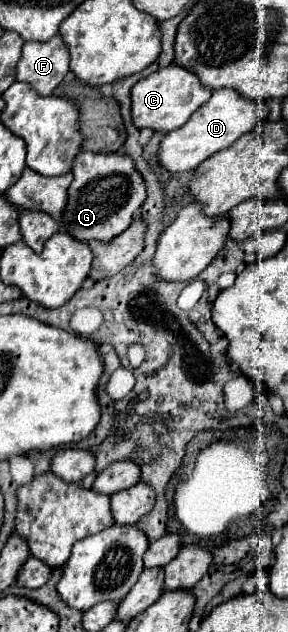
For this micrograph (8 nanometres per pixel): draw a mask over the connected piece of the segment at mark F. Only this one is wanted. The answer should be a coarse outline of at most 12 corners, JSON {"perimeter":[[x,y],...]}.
{"perimeter":[[60,33],[24,43],[16,81],[50,95],[70,71]]}

